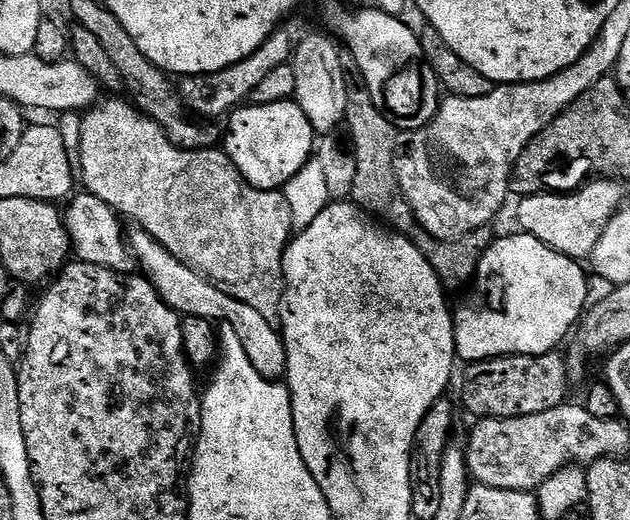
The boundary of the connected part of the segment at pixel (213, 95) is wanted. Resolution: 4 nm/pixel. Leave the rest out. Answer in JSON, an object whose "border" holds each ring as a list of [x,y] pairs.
{"border":[[[286,28],[280,29],[267,38],[265,44],[261,44],[261,48],[257,52],[253,52],[235,66],[230,66],[228,70],[218,70],[212,74],[184,77],[178,83],[177,89],[182,94],[184,102],[187,103],[188,111],[195,113],[196,110],[200,114],[196,115],[203,120],[219,120],[215,118],[221,117],[222,114],[230,115],[244,105],[250,99],[251,93],[264,83],[268,76],[277,72],[277,68],[288,65],[292,61],[296,45],[296,39],[291,39],[290,32]]]}

